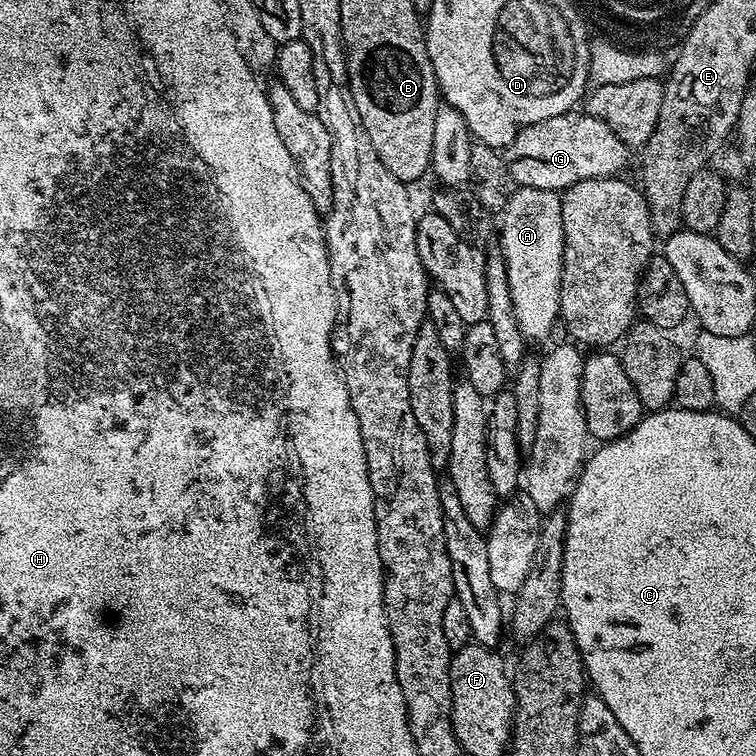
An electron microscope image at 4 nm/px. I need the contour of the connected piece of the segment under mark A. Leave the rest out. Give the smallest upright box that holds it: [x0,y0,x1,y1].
[498,187,564,341]

